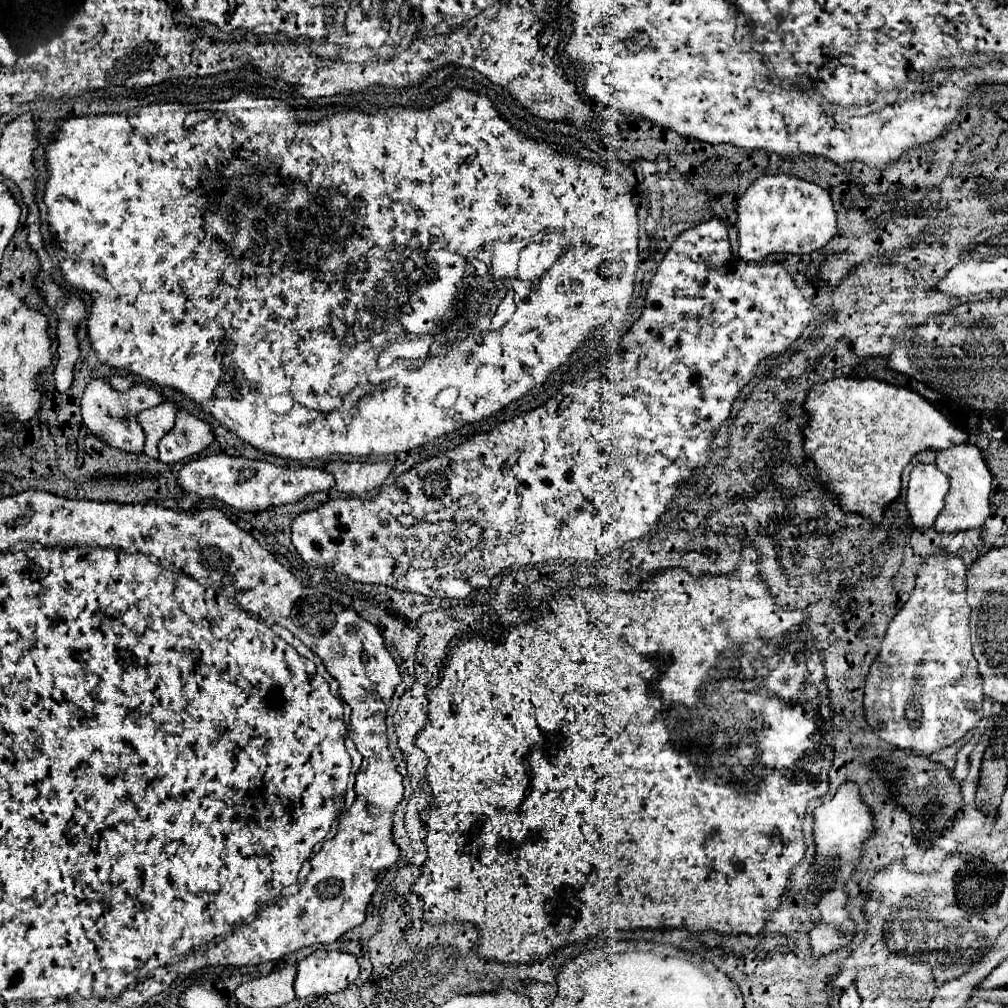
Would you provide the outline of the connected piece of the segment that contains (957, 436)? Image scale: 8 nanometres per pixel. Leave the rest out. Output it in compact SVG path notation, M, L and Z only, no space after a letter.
M836 378L836 380L830 380L830 382L822 382L822 384L814 384L810 388L810 394L806 398L806 412L810 414L810 422L804 426L804 436L806 436L806 454L814 460L816 468L818 468L818 482L822 482L824 486L828 486L830 490L834 490L834 494L840 496L842 500L842 508L846 512L862 512L864 516L872 518L874 524L878 524L882 520L882 508L888 506L892 500L898 498L900 494L900 474L904 470L904 466L910 462L910 458L920 452L920 450L926 450L926 448L932 448L932 450L942 450L942 448L950 448L954 444L962 444L968 440L968 434L960 428L956 428L944 414L940 414L928 400L924 400L918 392L912 392L908 388L896 388L892 384L886 384L886 382L878 382L878 380L860 380L860 378Z

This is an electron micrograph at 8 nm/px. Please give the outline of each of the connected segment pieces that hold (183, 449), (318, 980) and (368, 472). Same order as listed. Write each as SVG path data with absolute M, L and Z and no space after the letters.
M180 410L174 428L158 442L158 460L166 464L180 462L202 452L212 440L214 434L206 422L202 422L186 410Z
M312 952L298 962L296 998L336 994L346 990L360 974L354 954L346 952Z
M330 462L326 464L326 470L334 474L336 478L336 490L348 496L362 496L366 492L372 492L380 488L390 470L392 464L380 462L380 464L368 464L368 462Z

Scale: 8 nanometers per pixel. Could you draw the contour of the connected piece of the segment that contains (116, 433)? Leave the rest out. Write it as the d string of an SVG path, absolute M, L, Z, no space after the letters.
M92 380L82 396L82 418L86 422L86 426L90 428L90 432L100 438L102 442L106 442L108 446L120 448L124 452L132 452L132 454L140 454L146 442L146 432L144 428L138 424L138 414L152 408L154 404L164 402L164 396L148 386L138 386L134 384L132 388L118 392L114 390L108 382L104 380Z

